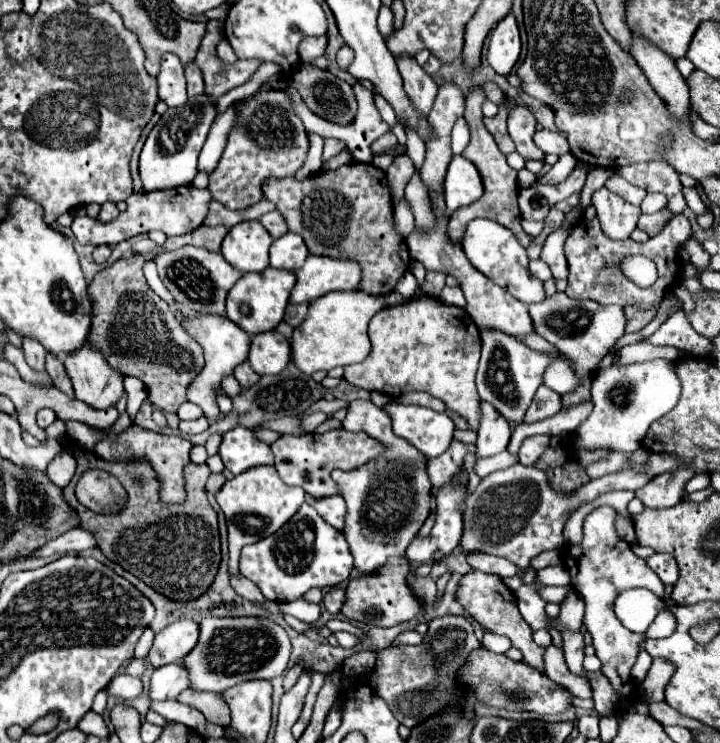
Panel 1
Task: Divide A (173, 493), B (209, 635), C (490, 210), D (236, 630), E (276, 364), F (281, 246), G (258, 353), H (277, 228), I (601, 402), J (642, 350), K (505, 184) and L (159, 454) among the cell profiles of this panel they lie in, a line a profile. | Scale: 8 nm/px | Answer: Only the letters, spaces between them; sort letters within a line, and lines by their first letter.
A L
B D
C K
E G
F
H
I
J

